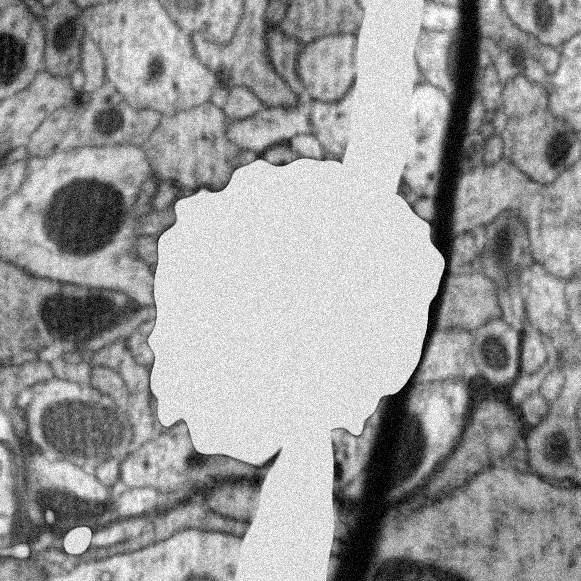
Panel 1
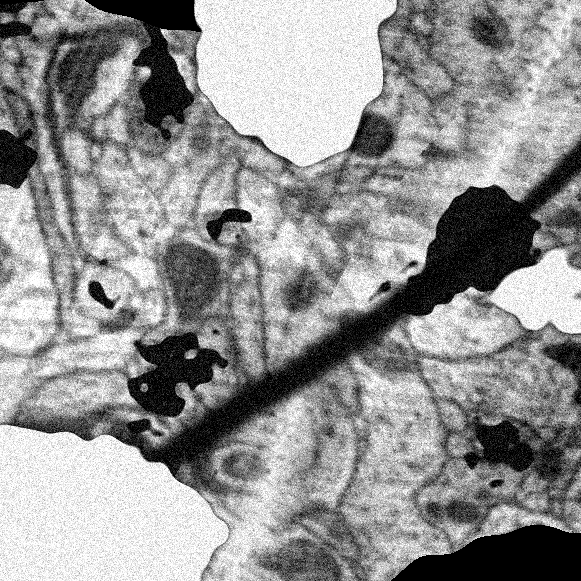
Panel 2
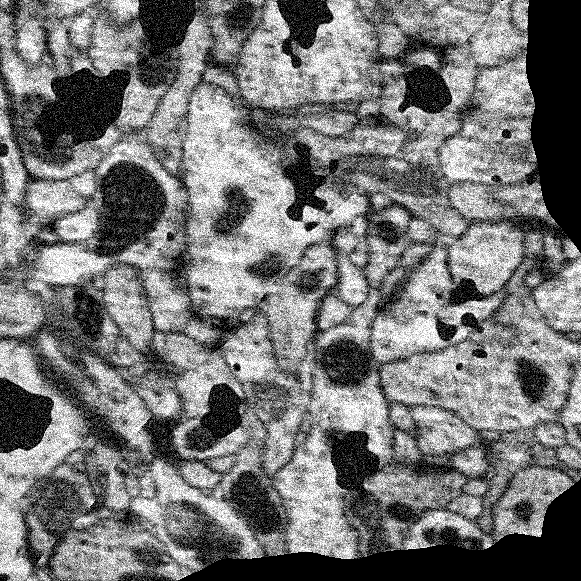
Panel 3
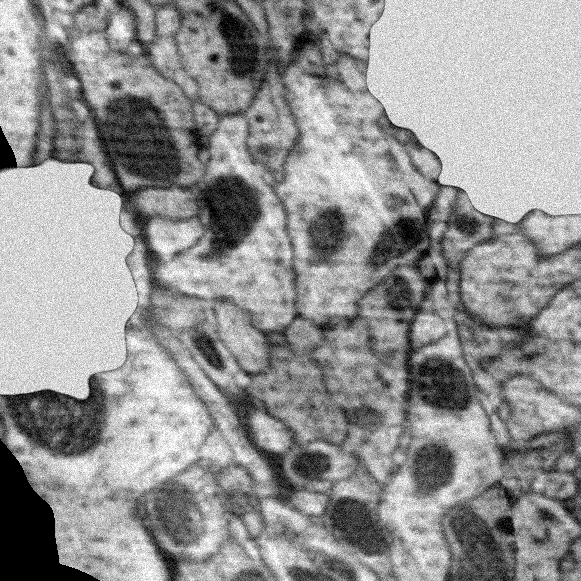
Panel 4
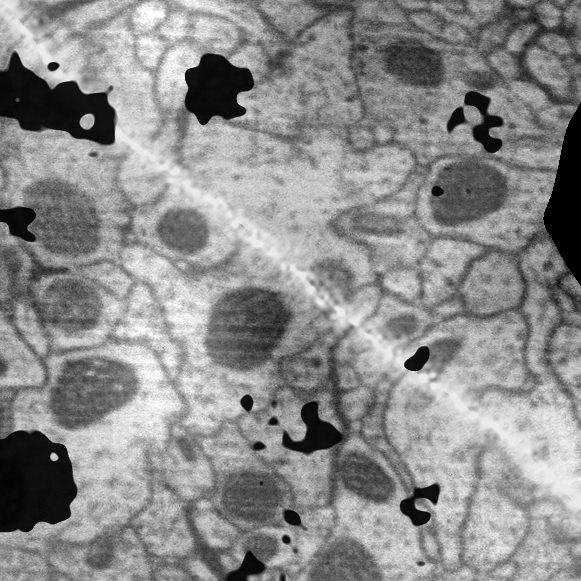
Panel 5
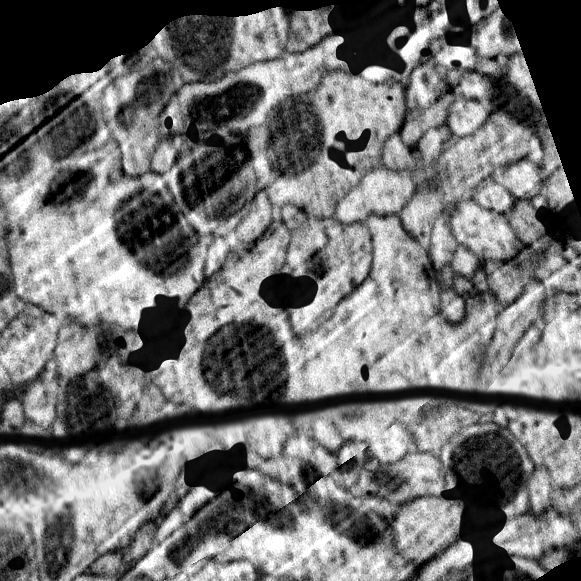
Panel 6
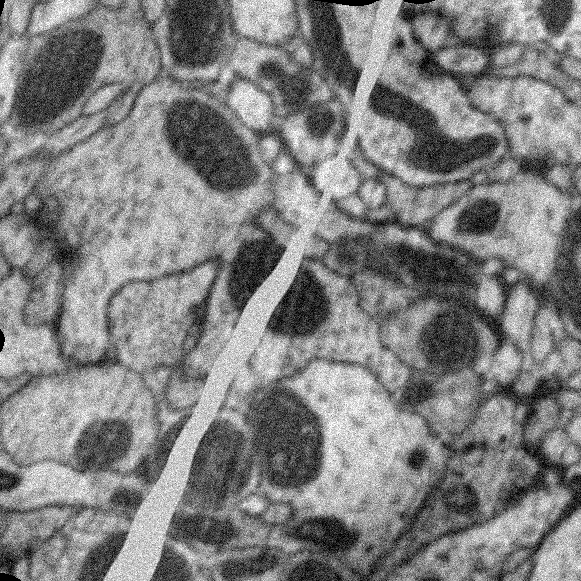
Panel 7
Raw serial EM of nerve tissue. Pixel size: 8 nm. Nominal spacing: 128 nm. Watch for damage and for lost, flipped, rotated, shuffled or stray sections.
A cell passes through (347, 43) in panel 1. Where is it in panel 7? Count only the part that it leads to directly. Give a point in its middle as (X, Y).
(263, 8)

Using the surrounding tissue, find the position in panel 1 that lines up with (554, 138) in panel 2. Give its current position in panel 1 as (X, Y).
(149, 68)

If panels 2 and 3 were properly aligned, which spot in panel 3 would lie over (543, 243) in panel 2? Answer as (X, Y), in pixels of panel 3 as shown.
(496, 249)

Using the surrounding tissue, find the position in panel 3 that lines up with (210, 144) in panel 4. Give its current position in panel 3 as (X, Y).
(115, 137)

